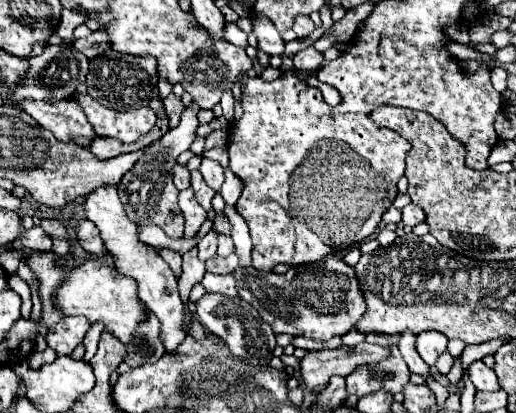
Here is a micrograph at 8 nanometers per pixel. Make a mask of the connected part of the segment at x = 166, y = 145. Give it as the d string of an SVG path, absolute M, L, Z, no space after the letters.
M191 103L183 111L179 125L169 129L155 143L151 143L145 149L145 155L137 161L137 165L133 165L133 169L129 169L123 175L123 179L119 183L121 203L123 203L129 219L133 219L137 225L157 225L173 239L179 239L183 235L183 215L181 215L179 205L177 205L179 191L173 185L173 173L171 171L177 163L177 157L183 151L187 151L197 137L197 127L199 127L197 113L199 113L199 107L195 103Z

